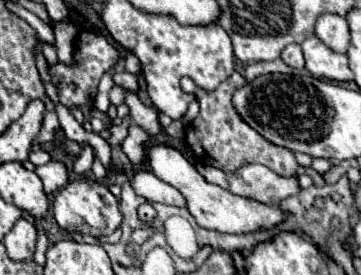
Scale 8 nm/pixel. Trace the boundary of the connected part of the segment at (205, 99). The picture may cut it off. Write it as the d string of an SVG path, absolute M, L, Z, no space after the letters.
M233 73L231 77L227 77L215 91L207 91L207 89L199 89L191 79L183 79L181 81L181 87L187 91L187 93L193 93L201 105L201 111L195 119L195 137L201 141L201 147L205 151L203 155L203 161L207 165L213 165L217 169L223 169L223 171L235 171L239 169L239 165L247 165L247 163L261 163L265 167L269 167L271 171L279 173L279 175L295 175L299 165L295 161L295 155L293 151L285 149L285 147L279 147L279 145L271 145L271 141L267 141L265 137L261 137L259 133L255 133L255 129L251 129L241 117L239 113L235 113L235 107L233 107L233 93L235 89L247 85L245 77L241 73Z

